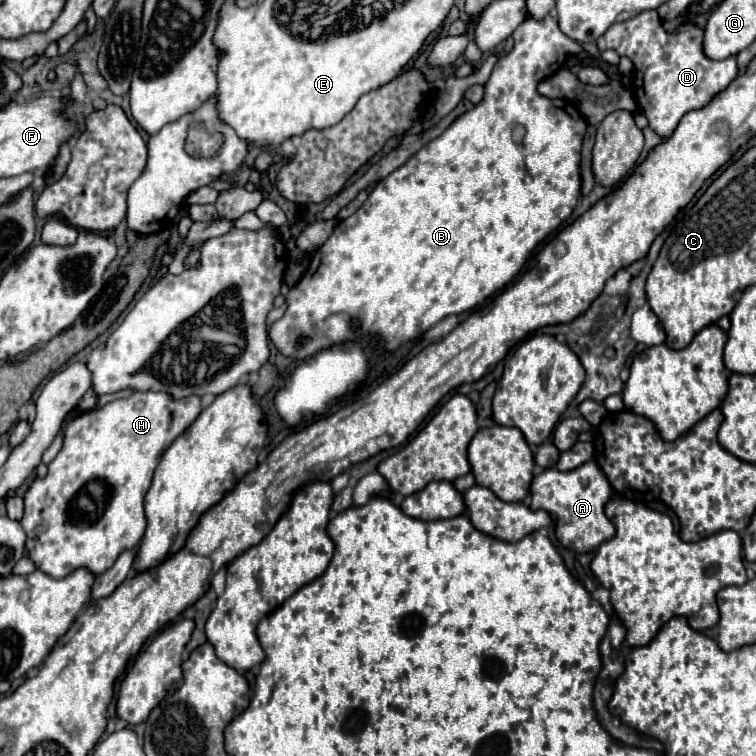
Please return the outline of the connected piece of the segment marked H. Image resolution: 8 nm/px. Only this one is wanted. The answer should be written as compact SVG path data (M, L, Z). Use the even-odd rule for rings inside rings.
M135 392L129 398L113 400L113 402L105 404L99 410L89 410L89 412L83 412L83 414L75 416L67 426L63 448L59 450L55 460L49 464L49 474L43 480L35 478L35 484L25 494L25 516L21 520L21 526L23 526L25 534L27 534L27 550L29 550L31 560L35 562L35 566L41 572L45 572L45 574L49 574L53 578L65 578L67 574L71 574L77 568L87 568L89 572L99 576L99 574L103 574L105 570L109 570L113 566L113 562L117 560L117 556L121 552L137 548L141 538L143 538L143 534L145 534L145 526L147 526L145 512L143 512L143 502L145 502L145 494L147 494L147 490L151 486L155 466L159 464L159 456L171 446L171 442L179 434L183 434L189 428L189 424L199 416L199 412L201 412L201 400L197 396L189 396L189 398L183 398L183 400L173 400L169 394L161 394L161 392Z

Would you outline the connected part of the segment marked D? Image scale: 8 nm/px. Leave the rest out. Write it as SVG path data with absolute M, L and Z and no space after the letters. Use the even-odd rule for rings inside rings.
M647 10L631 20L613 24L601 38L597 38L597 48L601 52L613 48L619 56L627 56L633 62L633 86L641 88L641 94L635 98L649 120L649 128L665 140L673 134L687 112L707 106L713 96L723 92L737 76L737 62L733 56L725 60L709 60L703 54L701 42L703 30L691 22L683 24L677 34L665 32L655 10Z

